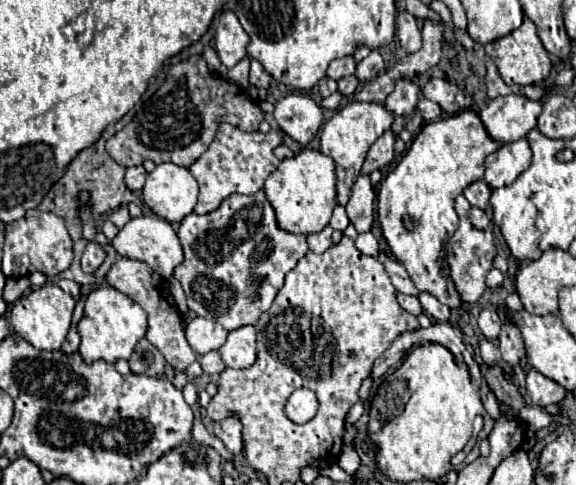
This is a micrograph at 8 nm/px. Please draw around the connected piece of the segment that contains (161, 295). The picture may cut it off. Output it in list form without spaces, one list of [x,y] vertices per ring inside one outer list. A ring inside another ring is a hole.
[[[118,257],[116,263],[110,267],[110,271],[106,273],[106,283],[110,287],[114,287],[116,291],[124,293],[126,297],[130,297],[132,301],[136,301],[146,311],[146,315],[148,315],[146,339],[164,355],[164,359],[176,371],[184,371],[190,363],[196,361],[196,353],[188,345],[184,329],[182,329],[182,315],[176,307],[176,301],[170,293],[170,285],[164,277],[160,277],[154,269],[148,269],[148,265],[144,265],[144,261]]]

